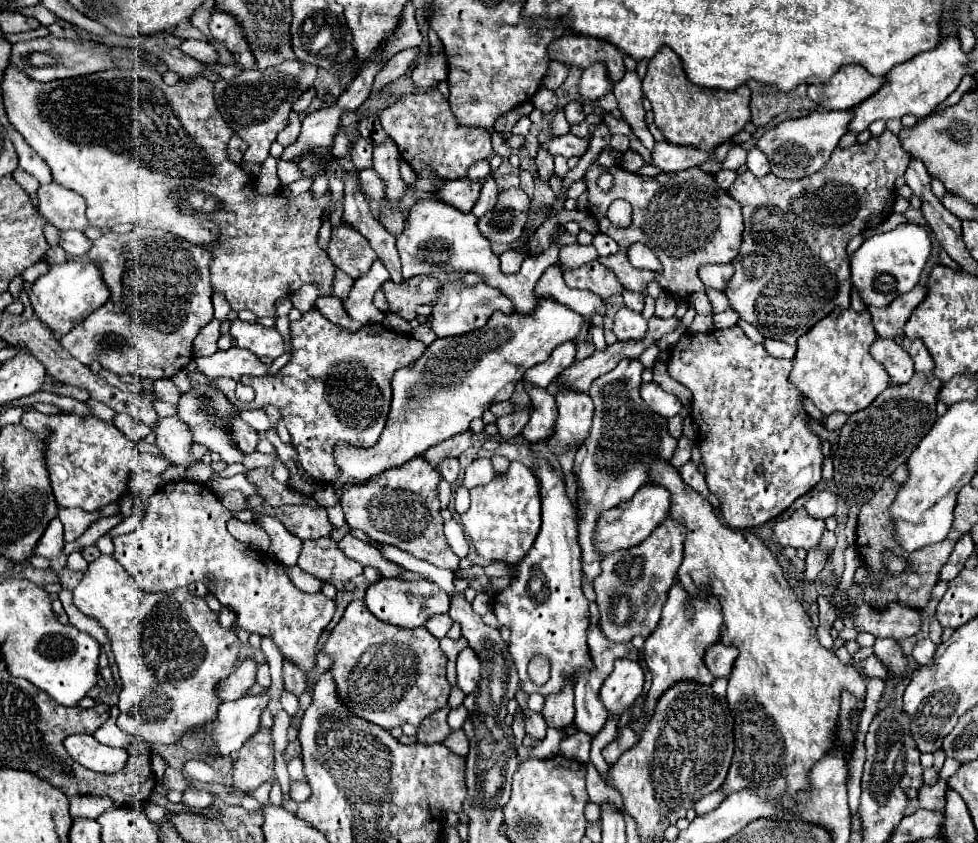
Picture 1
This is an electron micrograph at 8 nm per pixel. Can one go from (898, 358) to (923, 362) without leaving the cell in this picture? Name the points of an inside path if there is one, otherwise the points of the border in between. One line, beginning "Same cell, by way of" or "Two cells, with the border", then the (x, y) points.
Two cells, with the border (894, 338), (894, 341), (896, 341), (898, 345), (901, 345), (909, 353), (911, 360), (914, 360), (915, 372)

